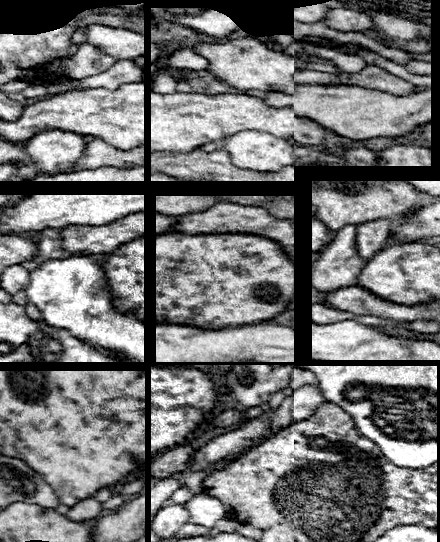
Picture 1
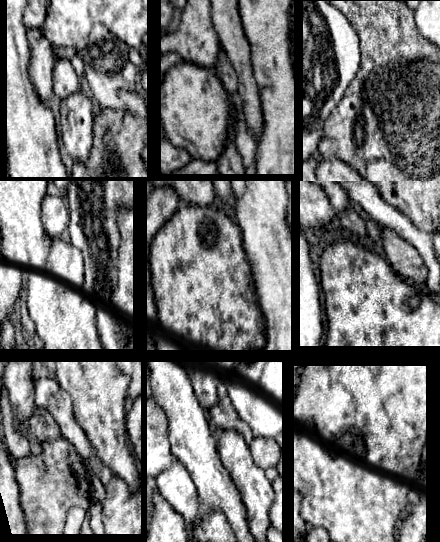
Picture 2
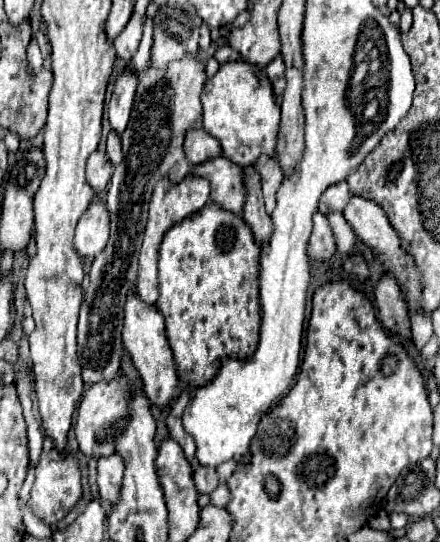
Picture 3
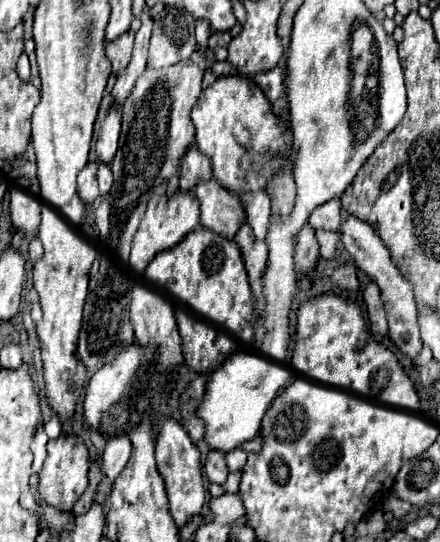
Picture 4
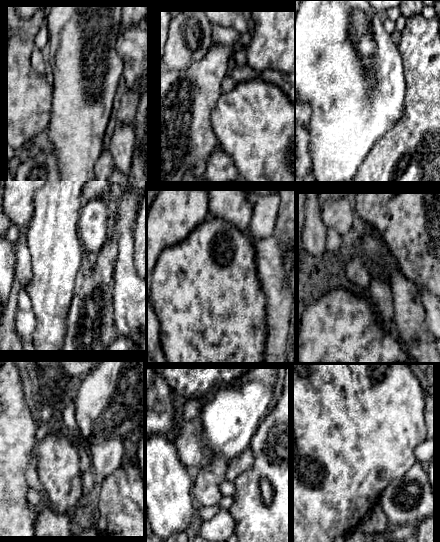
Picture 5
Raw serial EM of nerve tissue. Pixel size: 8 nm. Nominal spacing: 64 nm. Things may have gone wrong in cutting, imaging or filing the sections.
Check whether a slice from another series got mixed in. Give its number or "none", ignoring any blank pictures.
none

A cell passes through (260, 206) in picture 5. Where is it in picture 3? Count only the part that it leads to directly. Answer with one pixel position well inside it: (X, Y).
(272, 177)

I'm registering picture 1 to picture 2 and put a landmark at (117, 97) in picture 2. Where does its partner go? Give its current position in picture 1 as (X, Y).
(439, 215)

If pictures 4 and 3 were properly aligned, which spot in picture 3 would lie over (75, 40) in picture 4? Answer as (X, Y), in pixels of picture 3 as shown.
(81, 28)

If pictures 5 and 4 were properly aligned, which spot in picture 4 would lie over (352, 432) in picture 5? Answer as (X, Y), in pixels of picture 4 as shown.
(369, 413)

